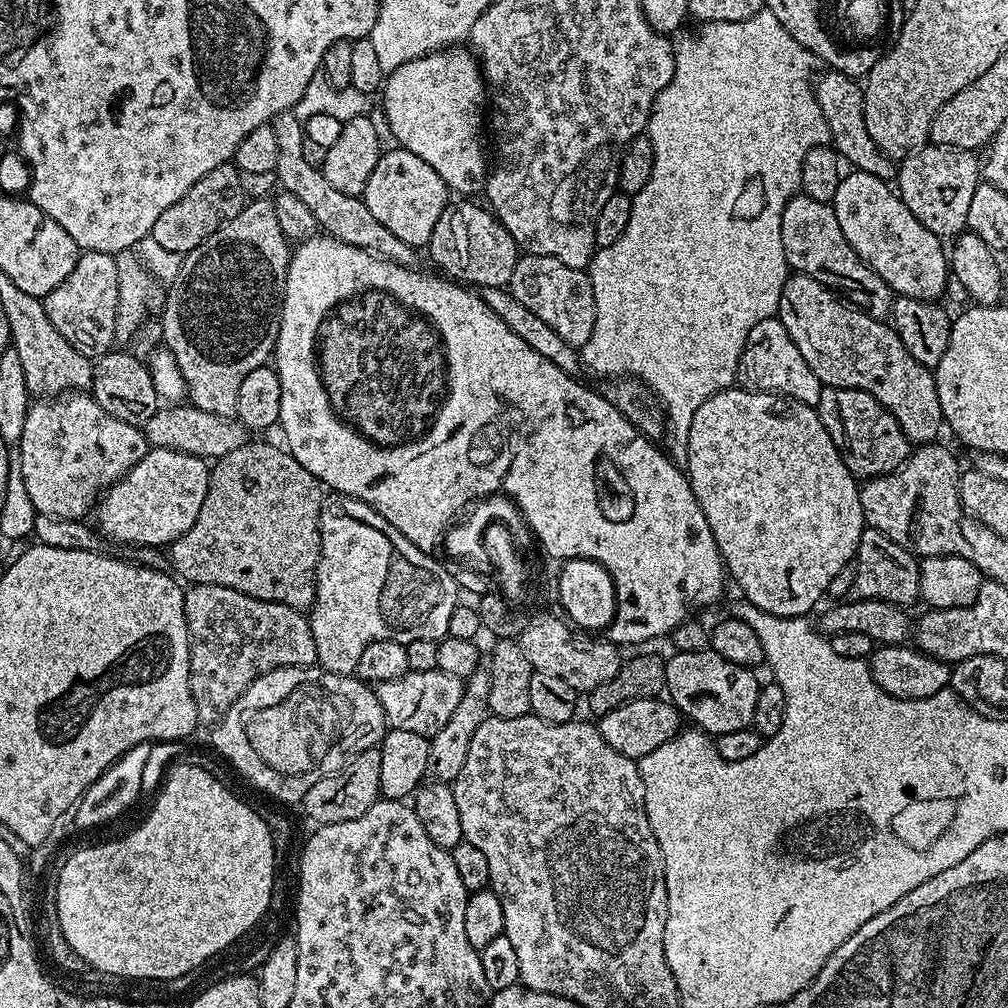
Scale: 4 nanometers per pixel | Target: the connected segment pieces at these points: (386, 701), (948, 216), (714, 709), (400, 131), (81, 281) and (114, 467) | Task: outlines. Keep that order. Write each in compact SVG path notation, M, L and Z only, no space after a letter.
M435 668L425 672L407 671L398 678L375 685L374 691L384 711L384 717L391 727L398 730L414 730L414 734L431 738L450 720L454 706L458 706L462 698L464 686L465 681L459 680L454 674L439 672Z
M929 143L899 161L894 184L902 202L935 236L955 238L965 231L970 198L974 198L974 190L982 180L981 161L972 156L975 155L968 150Z
M711 650L702 652L676 652L672 654L672 657L670 655L667 657L664 669L666 670L664 687L667 695L672 695L670 697L671 703L687 719L689 716L696 723L693 725L697 729L703 730L709 737L715 738L722 734L730 734L734 730L752 727L754 705L758 703L758 694L762 687L761 681L756 681L757 673L753 669L743 668L734 662L726 662L726 658L722 658Z
M451 46L443 48L438 52L432 52L427 56L418 57L417 60L406 62L402 66L398 66L394 71L387 73L386 79L382 85L382 97L384 96L384 116L388 119L388 128L396 136L405 136L410 142L411 150L414 154L418 154L418 158L427 160L437 166L442 166L442 175L449 189L458 191L460 194L476 194L476 192L485 187L486 184L486 164L484 168L484 148L480 145L480 127L485 127L486 120L480 117L480 107L486 104L486 85L484 83L484 73L482 65L475 55L467 47Z
M81 251L70 278L43 297L46 318L54 322L54 330L69 340L83 356L95 358L113 351L117 343L119 268L117 257L110 252Z
M65 394L59 398L49 399L47 402L33 403L29 407L28 413L26 414L26 426L22 426L22 438L18 445L18 451L20 451L18 475L22 478L22 482L26 486L26 494L30 494L30 502L34 502L37 513L50 515L60 520L83 521L87 517L87 512L89 515L95 509L102 493L112 484L119 482L138 462L142 462L142 458L148 452L149 447L148 440L144 437L143 431L137 425L127 424L110 414L106 414L102 410L102 406L98 406L98 402L91 394Z

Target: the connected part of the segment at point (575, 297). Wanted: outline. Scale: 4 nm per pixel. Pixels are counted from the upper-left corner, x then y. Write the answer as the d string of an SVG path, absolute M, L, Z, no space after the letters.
M524 254L517 259L507 287L510 295L518 298L526 310L538 314L538 318L542 318L542 322L546 322L554 334L573 348L583 348L594 334L594 290L585 269L566 266L566 262L558 262L558 258Z

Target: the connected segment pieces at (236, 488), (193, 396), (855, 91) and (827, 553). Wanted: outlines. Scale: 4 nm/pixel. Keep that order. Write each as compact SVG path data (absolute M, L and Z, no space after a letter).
M249 442L211 465L206 502L202 502L194 526L170 545L171 571L181 581L188 580L189 585L217 584L259 600L273 600L297 610L311 609L316 600L316 567L320 561L320 505L326 492L306 466L280 448Z
M249 199L237 216L230 218L230 222L226 222L218 231L210 234L210 238L206 238L206 242L202 242L183 257L177 277L166 288L168 297L164 300L164 340L162 340L162 344L168 349L174 362L178 362L178 370L182 370L182 378L188 387L187 399L198 410L206 410L206 414L218 414L218 418L232 420L238 406L238 390L241 388L246 374L250 374L250 370L258 370L269 363L276 346L276 335L280 329L280 306L284 303L284 279L288 273L289 259L290 241L282 234L282 226L278 226L276 206L271 199Z
M840 70L825 71L825 76L818 80L818 99L820 109L826 118L826 126L831 147L835 148L841 161L852 163L857 172L874 174L879 180L891 181L894 176L893 161L882 151L870 136L864 117L864 90L859 83L855 84Z
M733 386L706 398L706 402L698 406L697 412L694 413L694 422L690 422L690 434L686 439L686 445L688 445L686 475L694 490L694 498L698 506L702 506L702 514L710 522L710 530L714 534L714 542L720 551L721 560L724 561L727 575L731 579L732 576L736 579L741 594L746 598L745 601L758 606L758 610L766 610L766 614L808 616L811 608L820 599L825 599L834 574L838 574L842 566L855 561L858 542L866 527L860 501L861 485L856 477L850 474L850 470L846 470L846 462L842 462L830 434L826 434L826 426L822 426L815 407L811 404L795 403L771 392L749 392L746 388Z

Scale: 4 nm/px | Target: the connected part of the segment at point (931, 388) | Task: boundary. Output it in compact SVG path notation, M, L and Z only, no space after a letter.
M789 275L782 286L778 318L782 326L786 326L786 334L794 338L794 346L802 350L802 358L806 358L806 366L814 370L821 385L830 388L853 388L870 394L881 406L890 410L890 414L894 414L898 426L902 426L906 438L913 445L933 443L939 437L936 435L939 434L940 428L945 427L938 392L935 390L933 369L919 364L912 357L910 350L902 346L902 338L898 338L896 329L891 323L875 320L873 316L867 316L865 312L861 312L859 308L843 299L832 300L832 296L833 293L825 284L819 284L809 276Z

